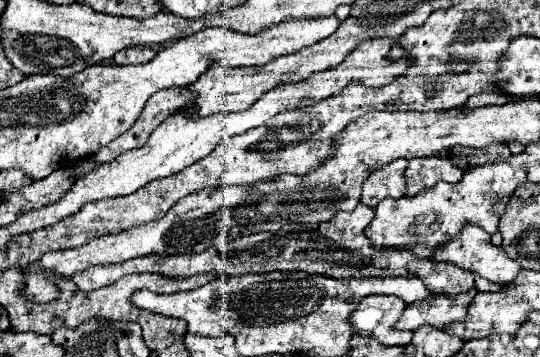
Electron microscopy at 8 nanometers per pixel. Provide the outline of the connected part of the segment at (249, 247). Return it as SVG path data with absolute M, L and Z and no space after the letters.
M357 205L351 213L337 213L331 221L319 225L305 223L285 223L277 233L255 233L247 237L233 239L223 247L213 245L203 253L193 255L149 255L129 259L119 265L97 265L89 267L83 273L75 273L73 281L81 291L95 291L119 281L125 275L133 273L157 273L171 279L189 279L199 273L213 273L217 277L227 275L245 275L245 273L269 273L269 271L305 271L311 275L323 275L333 279L349 279L349 277L421 277L425 287L435 295L453 297L463 291L501 291L507 283L485 281L485 277L477 277L477 273L469 273L467 269L457 269L457 265L445 265L431 259L419 259L409 251L387 249L379 251L365 237L365 227L373 221L373 209L365 205Z

